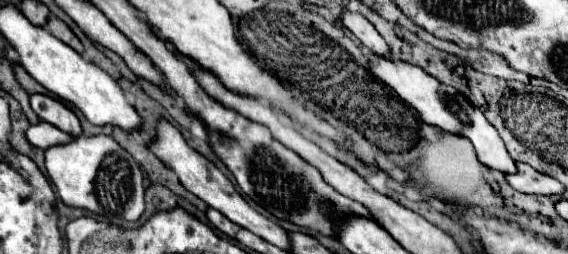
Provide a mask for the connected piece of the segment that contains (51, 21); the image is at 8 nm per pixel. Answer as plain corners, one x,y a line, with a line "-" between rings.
50,16
50,18
48,18
48,22
46,22
46,30
48,30
48,32
52,32
52,36
60,38
64,44
72,46
78,54
82,54
82,52
84,52
84,48
82,48
82,44
80,44
80,40
76,38
76,34
74,34
74,32
66,26
66,22
62,22
60,18

